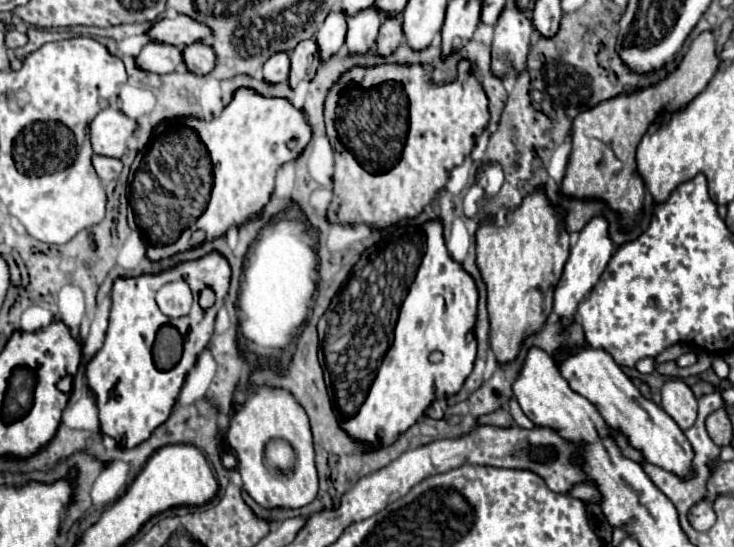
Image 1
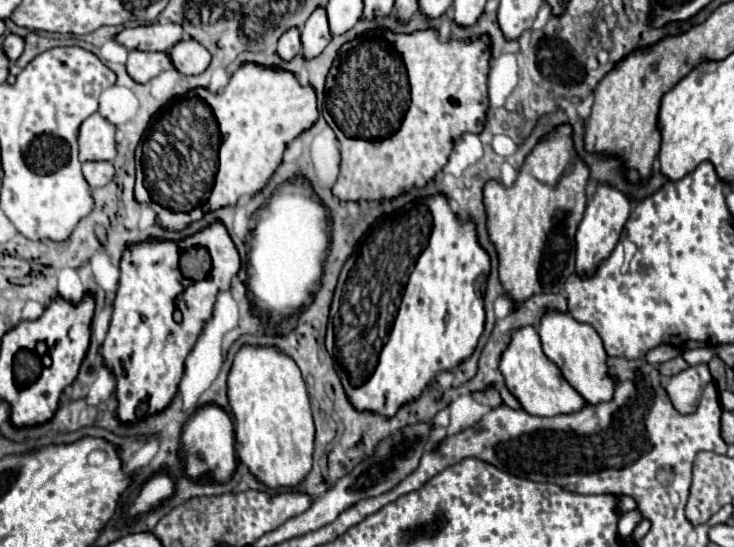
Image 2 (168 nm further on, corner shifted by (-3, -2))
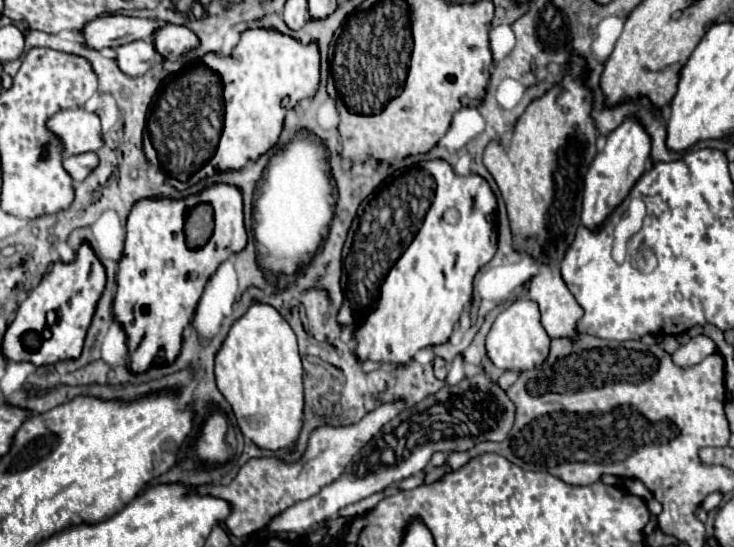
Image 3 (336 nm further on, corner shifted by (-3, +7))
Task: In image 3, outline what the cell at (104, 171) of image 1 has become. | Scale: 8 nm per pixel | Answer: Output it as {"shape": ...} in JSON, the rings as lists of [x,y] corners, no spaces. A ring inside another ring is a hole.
{"shape":[[[85,152],[65,158],[65,170],[69,170],[75,182],[83,182],[97,166],[99,166],[99,158],[95,152]]]}

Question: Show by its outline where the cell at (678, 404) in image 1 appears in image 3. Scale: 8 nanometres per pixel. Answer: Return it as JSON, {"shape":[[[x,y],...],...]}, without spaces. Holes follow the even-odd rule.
{"shape":[[[695,336],[689,340],[689,344],[681,346],[675,354],[673,354],[673,362],[679,368],[691,368],[697,366],[699,362],[703,362],[707,356],[711,356],[717,350],[715,342],[707,336]]]}

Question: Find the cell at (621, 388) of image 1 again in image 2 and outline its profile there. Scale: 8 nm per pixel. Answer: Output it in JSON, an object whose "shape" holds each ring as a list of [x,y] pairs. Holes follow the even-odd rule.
{"shape":[[[545,309],[537,331],[541,337],[543,353],[553,363],[559,365],[563,377],[569,381],[569,385],[577,393],[581,393],[581,397],[585,401],[601,403],[601,401],[609,401],[613,397],[615,381],[607,375],[607,365],[605,365],[607,353],[603,349],[599,335],[595,333],[595,329],[589,323],[577,323],[577,319],[573,319],[569,313],[561,313],[557,309]]]}

